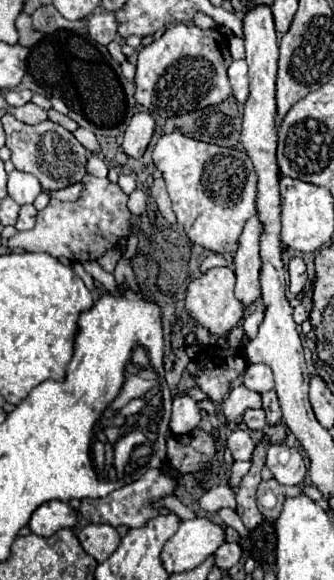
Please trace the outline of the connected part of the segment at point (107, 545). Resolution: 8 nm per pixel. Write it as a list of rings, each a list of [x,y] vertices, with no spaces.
[[[86,525],[80,533],[78,533],[78,541],[82,545],[82,549],[92,555],[98,563],[104,563],[120,545],[120,537],[116,533],[114,527],[110,525]]]

